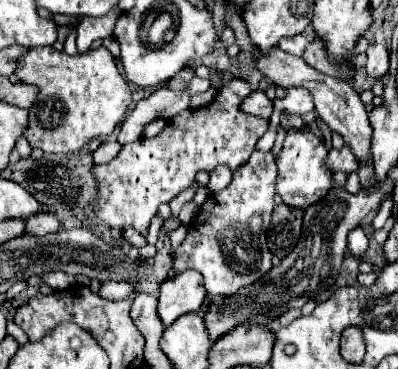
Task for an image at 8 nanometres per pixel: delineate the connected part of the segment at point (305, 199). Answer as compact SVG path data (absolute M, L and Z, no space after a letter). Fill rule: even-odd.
M305 130L287 132L283 150L277 156L277 170L279 170L277 194L281 196L285 204L293 208L307 208L329 192L333 180L331 180L329 170L325 168L325 156L327 156L327 148L311 132L305 132Z

